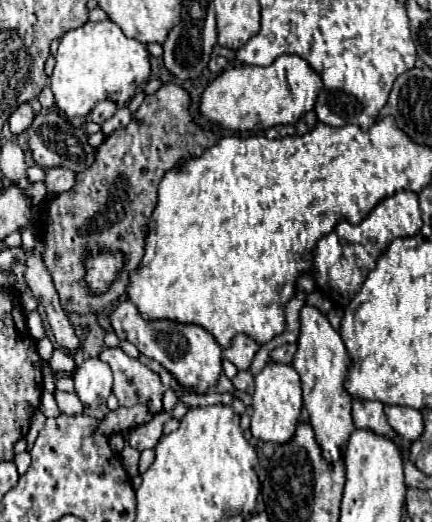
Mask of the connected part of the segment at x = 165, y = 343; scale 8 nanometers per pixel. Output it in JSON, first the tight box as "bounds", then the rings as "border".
{"bounds":[110,299,222,393],"border":[[[122,299],[118,309],[112,311],[110,323],[120,339],[128,339],[138,347],[142,355],[162,363],[182,387],[194,389],[196,393],[208,393],[212,387],[216,387],[222,375],[222,349],[216,343],[216,339],[200,325],[182,325],[172,321],[144,321],[138,309],[128,299]]]}

